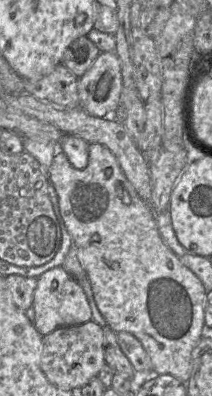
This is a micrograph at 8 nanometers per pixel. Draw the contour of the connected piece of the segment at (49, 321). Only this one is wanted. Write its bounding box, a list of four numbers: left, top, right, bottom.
[32,266,92,336]

